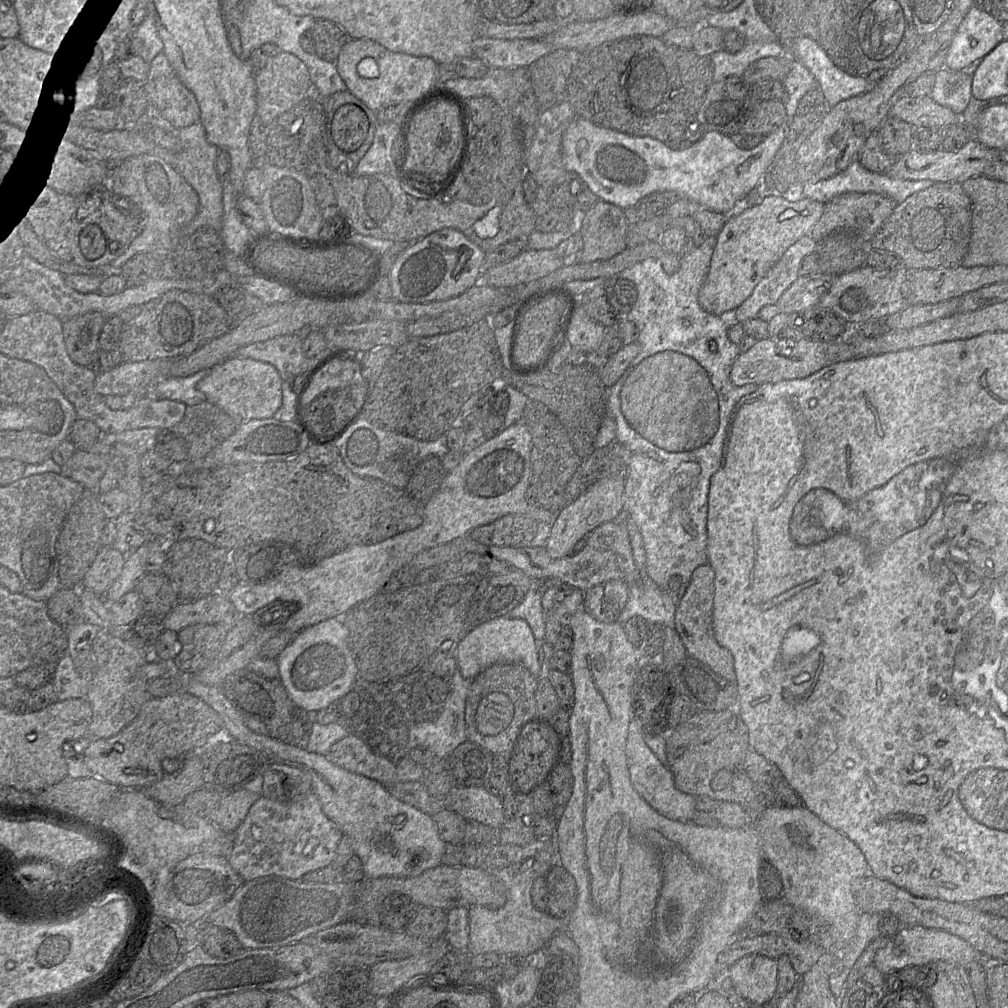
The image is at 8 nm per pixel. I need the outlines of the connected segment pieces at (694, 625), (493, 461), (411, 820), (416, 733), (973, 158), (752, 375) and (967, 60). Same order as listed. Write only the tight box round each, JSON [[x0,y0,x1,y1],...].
[[675,563,736,683],[227,422,557,633],[185,681,448,878],[408,668,471,759],[886,138,1003,184],[730,338,833,386],[944,5,1002,71]]

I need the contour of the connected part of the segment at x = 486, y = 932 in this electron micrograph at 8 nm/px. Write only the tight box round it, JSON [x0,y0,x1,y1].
[467,860,567,971]

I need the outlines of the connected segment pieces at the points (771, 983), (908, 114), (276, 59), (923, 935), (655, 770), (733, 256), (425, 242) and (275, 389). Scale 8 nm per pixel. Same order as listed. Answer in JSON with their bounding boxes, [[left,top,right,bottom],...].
[[729,955,779,1005],[889,96,961,128],[254,52,311,124],[874,926,981,976],[626,718,696,822],[698,196,825,317],[388,228,486,304],[196,356,283,424]]

